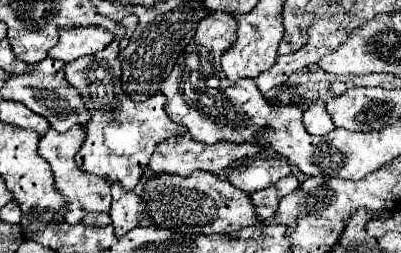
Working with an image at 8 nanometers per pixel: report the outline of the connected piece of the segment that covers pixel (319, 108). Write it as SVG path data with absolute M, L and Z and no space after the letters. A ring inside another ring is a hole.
M317 101L305 109L303 125L311 135L325 135L335 129L335 123L331 121L331 117L325 111L325 105L321 101Z

